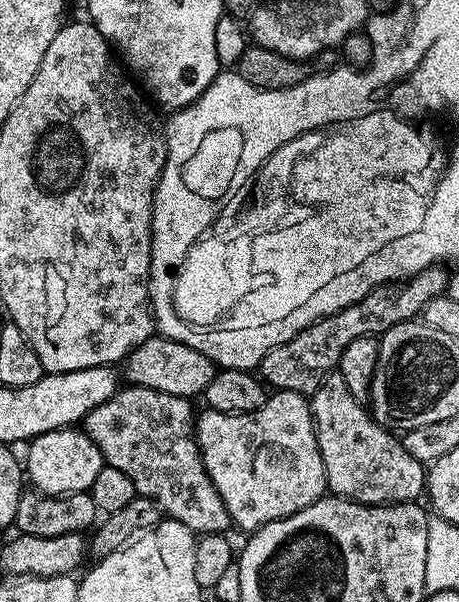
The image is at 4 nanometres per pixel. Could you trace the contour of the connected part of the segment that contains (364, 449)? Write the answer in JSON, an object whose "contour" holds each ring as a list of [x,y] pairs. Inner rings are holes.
{"contour":[[[330,373],[311,393],[309,408],[313,414],[315,441],[319,445],[319,453],[325,466],[325,485],[334,496],[352,499],[354,503],[407,503],[418,498],[417,494],[427,487],[426,464],[415,461],[407,449],[403,449],[400,438],[390,433],[381,424],[373,420],[372,414],[347,389],[347,381],[343,381],[340,373]]]}

